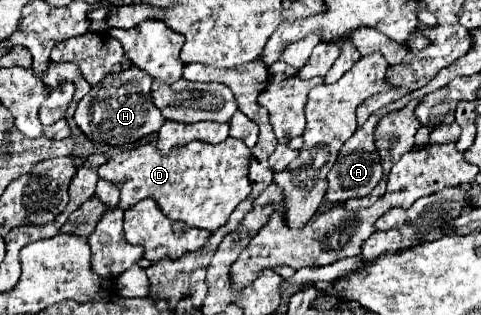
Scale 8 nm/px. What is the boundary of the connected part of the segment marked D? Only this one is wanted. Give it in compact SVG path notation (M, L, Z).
M227 138L219 146L191 142L191 146L175 150L175 154L159 154L157 146L147 142L115 154L97 170L97 174L99 178L119 186L121 210L129 210L137 202L153 198L171 220L181 220L191 228L203 228L209 232L225 226L231 212L251 194L251 184L247 178L247 146L235 138Z

